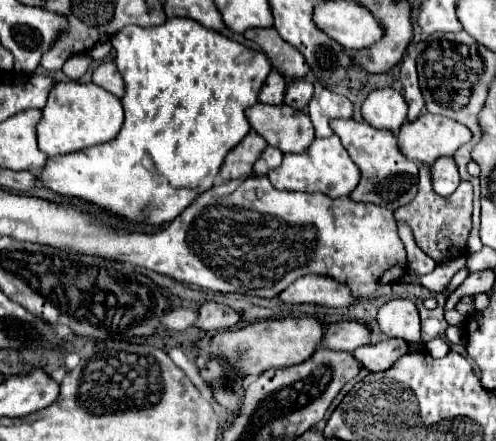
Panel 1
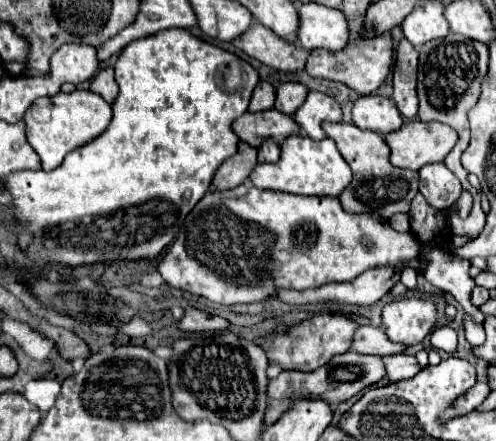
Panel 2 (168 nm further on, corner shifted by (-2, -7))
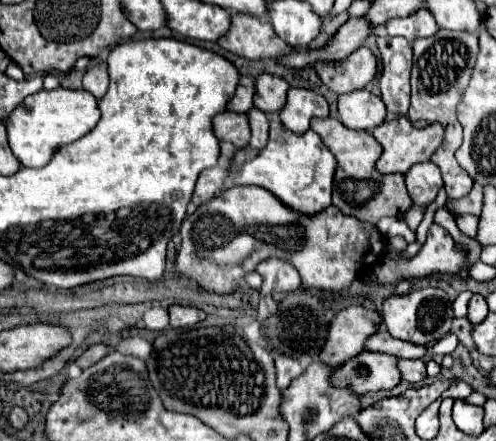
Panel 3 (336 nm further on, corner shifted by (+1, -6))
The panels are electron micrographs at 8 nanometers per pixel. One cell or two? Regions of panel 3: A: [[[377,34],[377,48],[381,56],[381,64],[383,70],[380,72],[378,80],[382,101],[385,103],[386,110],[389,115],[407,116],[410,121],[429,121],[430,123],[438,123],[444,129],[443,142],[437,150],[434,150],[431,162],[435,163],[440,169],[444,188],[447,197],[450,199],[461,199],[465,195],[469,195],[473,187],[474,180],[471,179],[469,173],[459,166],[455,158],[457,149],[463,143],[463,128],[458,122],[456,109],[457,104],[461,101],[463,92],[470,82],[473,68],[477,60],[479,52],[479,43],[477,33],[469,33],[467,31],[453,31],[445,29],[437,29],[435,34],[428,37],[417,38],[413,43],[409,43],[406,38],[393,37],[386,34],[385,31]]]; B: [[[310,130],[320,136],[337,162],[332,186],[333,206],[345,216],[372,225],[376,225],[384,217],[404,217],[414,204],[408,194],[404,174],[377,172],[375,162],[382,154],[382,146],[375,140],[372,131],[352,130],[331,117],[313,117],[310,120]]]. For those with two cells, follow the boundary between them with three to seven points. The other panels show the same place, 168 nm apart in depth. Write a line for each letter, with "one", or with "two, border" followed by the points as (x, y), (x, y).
A: two, border (412, 43), (409, 79), (407, 115)
B: one

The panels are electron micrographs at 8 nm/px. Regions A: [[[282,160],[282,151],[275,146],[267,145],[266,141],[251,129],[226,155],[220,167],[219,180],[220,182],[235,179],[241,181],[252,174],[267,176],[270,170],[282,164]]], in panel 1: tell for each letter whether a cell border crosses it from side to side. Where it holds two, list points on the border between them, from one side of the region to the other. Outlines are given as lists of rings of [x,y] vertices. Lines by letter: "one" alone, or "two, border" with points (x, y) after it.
A: two, border (267, 145), (253, 163), (253, 173)

